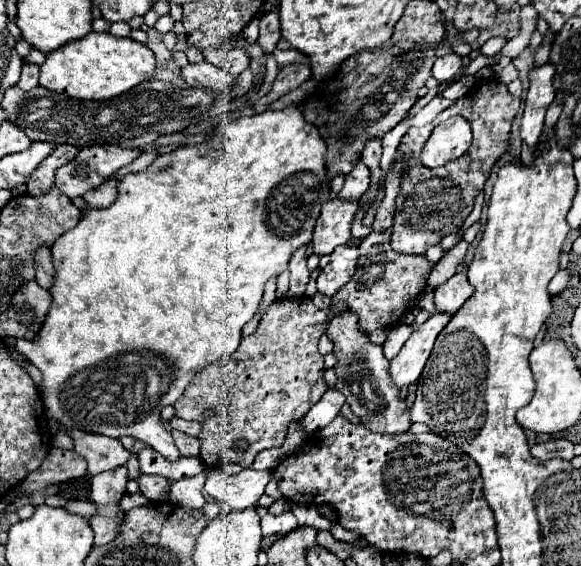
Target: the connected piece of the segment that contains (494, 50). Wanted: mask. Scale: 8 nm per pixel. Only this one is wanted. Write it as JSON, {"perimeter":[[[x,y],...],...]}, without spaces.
{"perimeter":[[[492,37],[481,47],[481,53],[486,56],[494,56],[504,47],[507,41],[502,37]]]}

